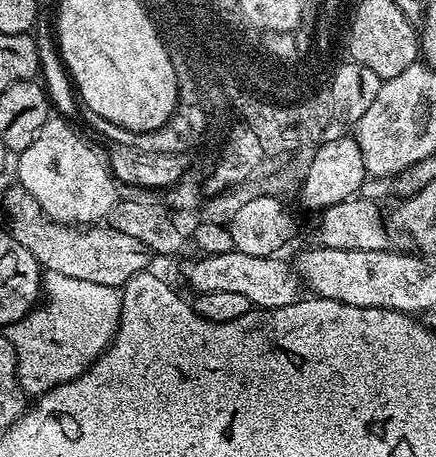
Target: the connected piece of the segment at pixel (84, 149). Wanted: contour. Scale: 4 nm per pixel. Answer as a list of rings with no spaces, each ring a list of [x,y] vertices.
[[[68,118],[48,119],[35,141],[16,156],[16,182],[39,201],[49,219],[70,225],[97,225],[111,215],[119,202],[119,183],[102,152],[100,155],[72,125]]]

